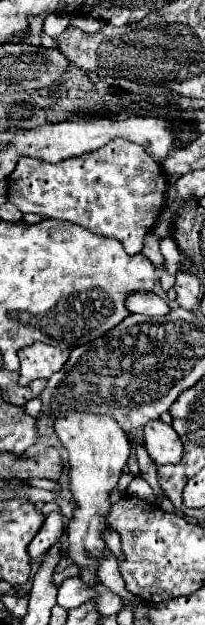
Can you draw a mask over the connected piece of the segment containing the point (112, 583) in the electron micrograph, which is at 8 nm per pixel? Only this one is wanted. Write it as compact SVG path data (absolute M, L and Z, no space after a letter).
M106 552L100 558L100 562L98 562L98 578L106 588L120 594L124 598L126 606L134 604L134 594L128 594L128 590L124 588L124 580L120 578L120 572L118 572L118 558L112 552Z

